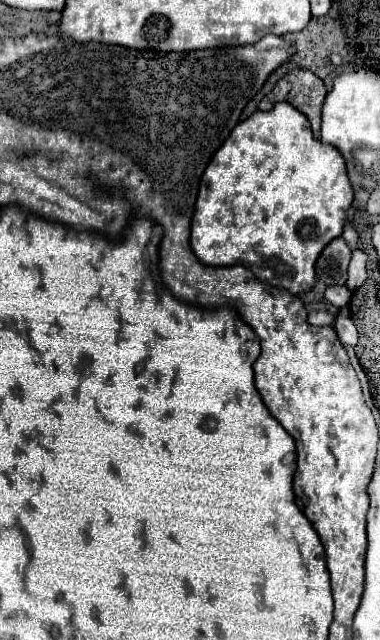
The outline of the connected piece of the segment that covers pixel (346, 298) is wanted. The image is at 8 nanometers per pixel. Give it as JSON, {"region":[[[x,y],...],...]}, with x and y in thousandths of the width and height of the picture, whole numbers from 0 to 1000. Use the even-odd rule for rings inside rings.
{"region":[[[871,445],[855,455],[855,470],[887,483],[913,480],[924,470],[924,455],[913,448],[892,448],[892,445]]]}

